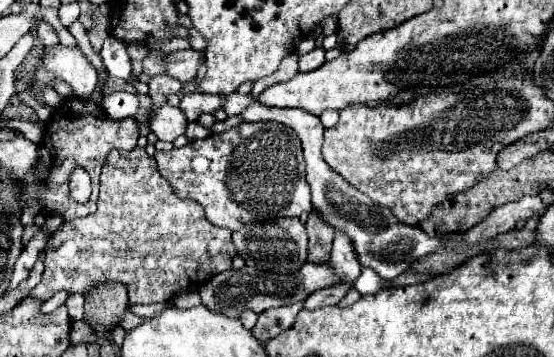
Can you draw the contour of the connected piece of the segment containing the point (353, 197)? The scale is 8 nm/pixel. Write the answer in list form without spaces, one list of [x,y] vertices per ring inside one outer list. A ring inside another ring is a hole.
[[[252,104],[242,118],[246,122],[256,122],[256,120],[274,120],[290,126],[298,138],[304,144],[304,160],[306,160],[306,180],[312,190],[312,210],[320,214],[320,218],[334,226],[336,230],[344,230],[352,238],[352,246],[356,246],[356,258],[360,258],[362,268],[372,268],[378,276],[384,280],[392,280],[408,270],[412,262],[432,254],[438,250],[438,246],[448,244],[448,236],[432,238],[424,234],[418,226],[404,226],[390,210],[384,210],[384,206],[376,206],[366,194],[356,190],[352,184],[348,184],[340,174],[336,174],[322,158],[322,132],[324,126],[320,124],[318,116],[308,114],[306,110],[280,110],[280,108],[270,108],[264,104]],[[378,208],[378,216],[376,216]]]

